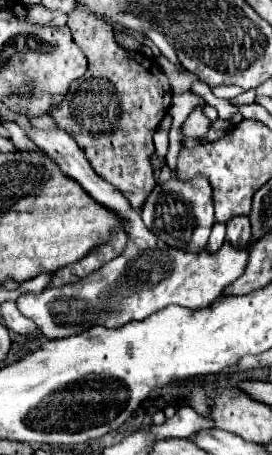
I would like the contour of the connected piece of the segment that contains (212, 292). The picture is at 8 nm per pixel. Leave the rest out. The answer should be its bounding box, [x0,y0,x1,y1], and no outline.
[16,126,254,338]

